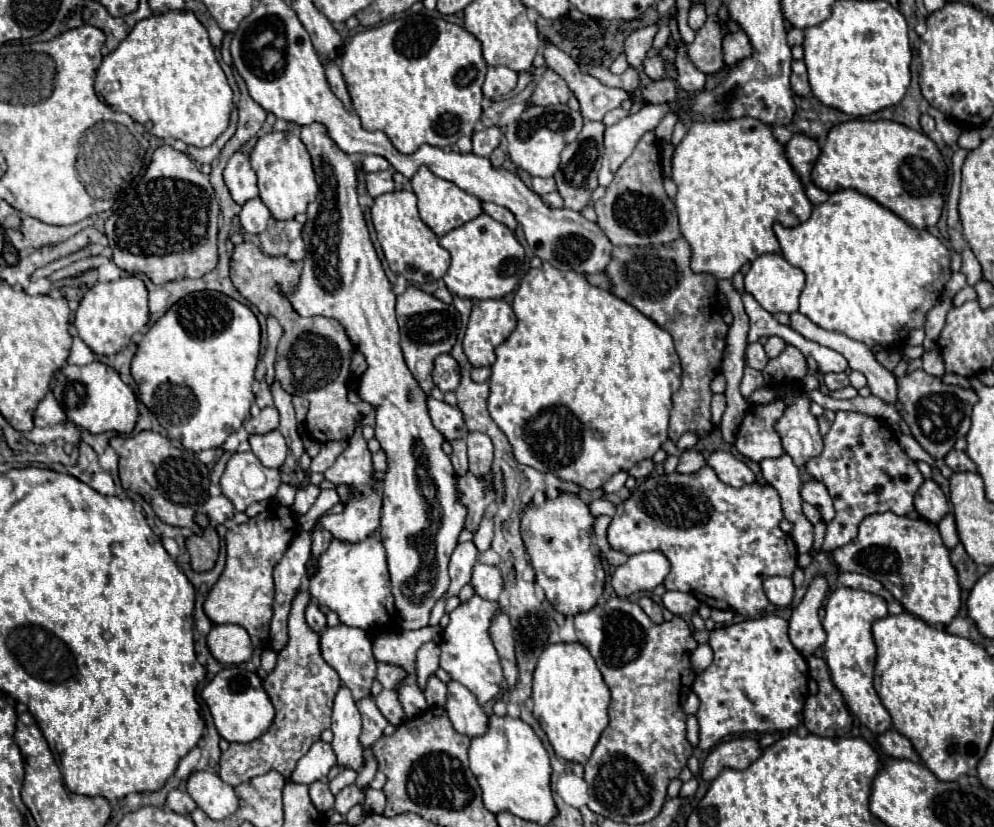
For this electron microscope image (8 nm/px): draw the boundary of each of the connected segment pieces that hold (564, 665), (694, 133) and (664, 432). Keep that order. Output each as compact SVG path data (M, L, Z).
M558 642L546 646L538 658L532 684L534 718L544 728L556 756L586 764L600 734L608 726L610 690L592 654L580 642Z
M750 116L726 122L694 122L676 146L672 180L678 186L674 204L680 220L680 232L692 246L692 270L708 272L714 278L732 278L746 262L768 252L780 252L772 224L780 222L784 226L796 226L806 222L812 214L812 204L798 174L786 158L784 146L772 136L768 124Z
M542 262L542 266L532 268L520 282L518 292L514 294L512 302L514 314L518 318L518 326L512 332L512 336L496 348L496 362L492 364L492 376L490 376L490 398L488 398L488 412L494 418L494 422L502 428L502 432L508 436L514 456L520 464L532 466L540 472L550 470L556 476L576 482L578 486L584 486L588 490L602 488L616 472L630 470L634 464L638 464L644 458L652 458L662 442L668 438L668 422L670 422L670 410L672 410L672 394L680 386L682 368L678 354L672 344L672 336L662 330L656 322L646 318L640 310L634 310L628 302L622 302L620 298L614 298L608 290L602 290L598 286L592 286L584 274L578 274L574 270L562 272L548 262Z

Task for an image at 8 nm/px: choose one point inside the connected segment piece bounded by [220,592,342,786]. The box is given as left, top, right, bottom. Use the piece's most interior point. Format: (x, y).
(302, 687)

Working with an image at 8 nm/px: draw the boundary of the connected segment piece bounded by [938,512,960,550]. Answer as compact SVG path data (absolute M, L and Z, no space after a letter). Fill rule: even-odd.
M948 512L948 514L938 522L938 530L940 530L940 534L942 534L944 544L946 544L950 550L960 542L958 530L956 530L956 526L954 526L954 514Z

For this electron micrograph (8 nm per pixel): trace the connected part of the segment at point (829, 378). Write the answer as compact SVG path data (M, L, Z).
M830 372L824 376L824 384L828 386L828 390L840 390L840 388L848 386L848 376L844 372L840 372L840 374Z

